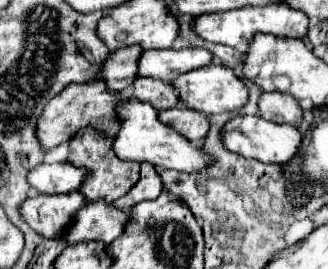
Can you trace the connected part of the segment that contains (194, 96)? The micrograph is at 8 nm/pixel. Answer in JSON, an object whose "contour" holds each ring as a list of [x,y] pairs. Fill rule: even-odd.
{"contour":[[[211,63],[199,69],[193,69],[189,73],[179,75],[175,81],[171,81],[175,87],[181,103],[193,111],[205,113],[205,115],[215,115],[215,113],[225,113],[225,111],[237,111],[247,103],[247,87],[241,79],[235,77],[233,69],[223,67],[219,63]]]}

